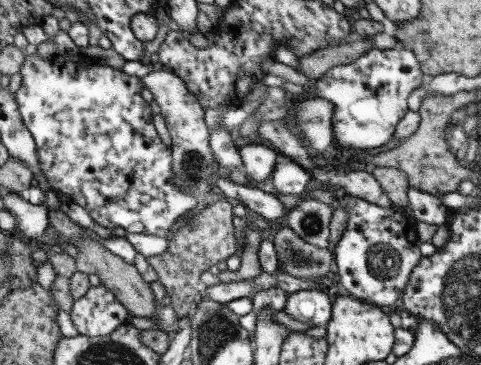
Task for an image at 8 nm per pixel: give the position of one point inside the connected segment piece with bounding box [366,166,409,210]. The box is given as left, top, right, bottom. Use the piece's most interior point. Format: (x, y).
(393, 183)

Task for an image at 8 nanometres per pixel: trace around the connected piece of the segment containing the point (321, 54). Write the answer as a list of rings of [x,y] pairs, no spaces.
[[[357,39],[352,43],[326,46],[325,48],[321,48],[321,50],[315,50],[313,54],[297,56],[297,71],[309,79],[312,78],[315,80],[321,74],[325,74],[329,68],[339,66],[339,64],[349,64],[355,58],[363,56],[371,48],[373,48],[373,45],[371,45],[369,39]]]

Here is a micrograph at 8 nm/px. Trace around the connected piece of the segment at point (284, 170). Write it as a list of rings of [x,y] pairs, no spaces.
[[[280,158],[274,167],[271,184],[275,191],[281,195],[301,195],[304,193],[303,196],[305,197],[305,194],[307,194],[307,183],[310,180],[310,176],[307,173],[298,165]]]

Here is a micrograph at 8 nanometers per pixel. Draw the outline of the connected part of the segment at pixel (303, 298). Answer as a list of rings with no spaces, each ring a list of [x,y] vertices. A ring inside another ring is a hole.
[[[299,290],[288,294],[281,311],[299,322],[308,322],[310,326],[323,324],[331,314],[329,296],[317,290]]]

